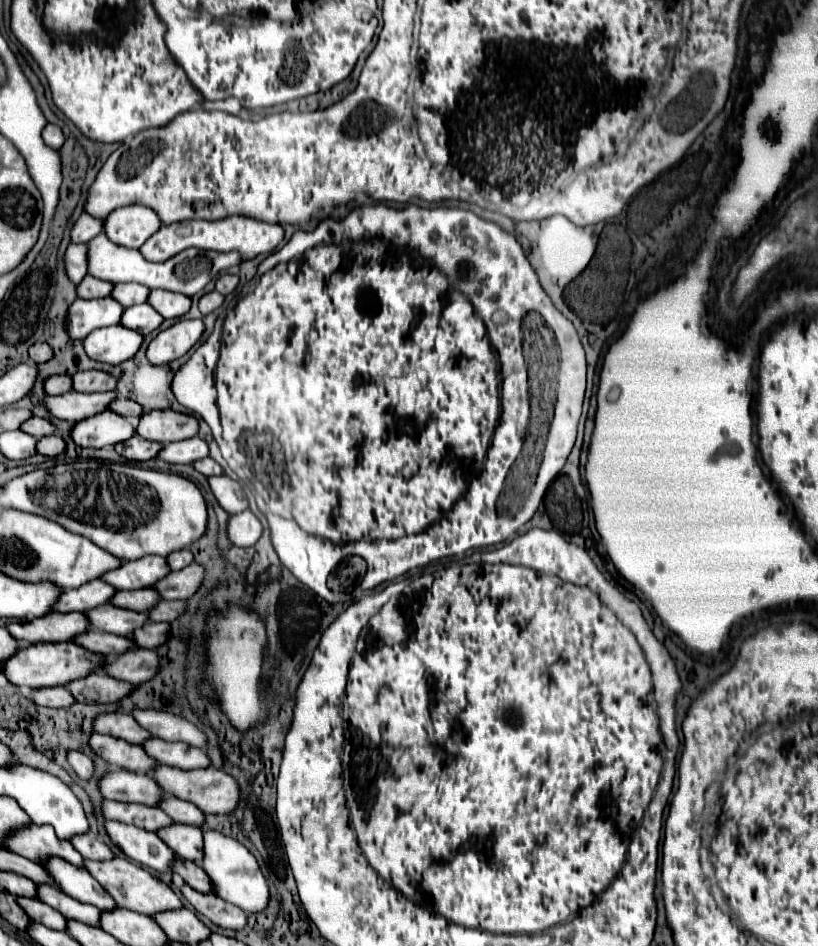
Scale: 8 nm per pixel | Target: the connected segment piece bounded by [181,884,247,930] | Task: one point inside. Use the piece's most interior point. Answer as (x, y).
(222, 913)

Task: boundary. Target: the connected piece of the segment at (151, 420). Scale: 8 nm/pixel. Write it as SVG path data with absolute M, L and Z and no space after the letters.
M151 410L139 420L137 434L147 440L157 440L163 444L187 440L197 436L199 420L191 414L181 414L173 410Z

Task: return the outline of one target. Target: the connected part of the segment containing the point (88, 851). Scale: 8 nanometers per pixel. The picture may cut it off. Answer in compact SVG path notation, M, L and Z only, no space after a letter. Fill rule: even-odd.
M87 834L73 838L71 844L73 844L73 846L77 848L77 852L81 852L81 856L85 856L87 860L99 860L99 862L103 862L103 860L113 860L113 858L115 858L113 850L111 850L105 842L99 842L99 840L95 840L95 838L87 836Z

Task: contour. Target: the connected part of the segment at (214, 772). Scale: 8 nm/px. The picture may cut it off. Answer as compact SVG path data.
M157 766L155 780L157 780L157 784L161 784L165 794L187 800L205 814L231 814L237 808L239 798L241 798L239 784L235 782L235 778L213 766L203 768L203 770L181 770L181 768L173 768L173 766Z

